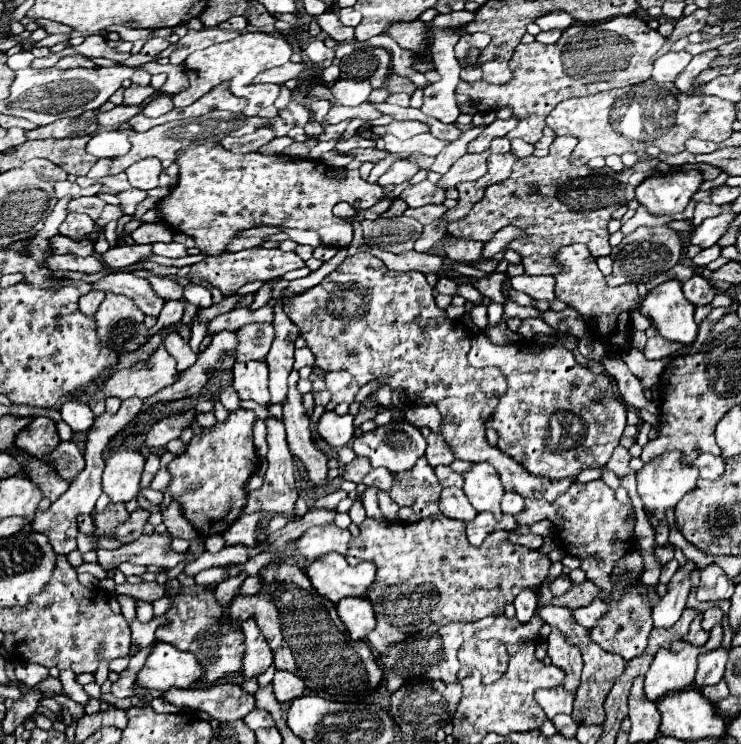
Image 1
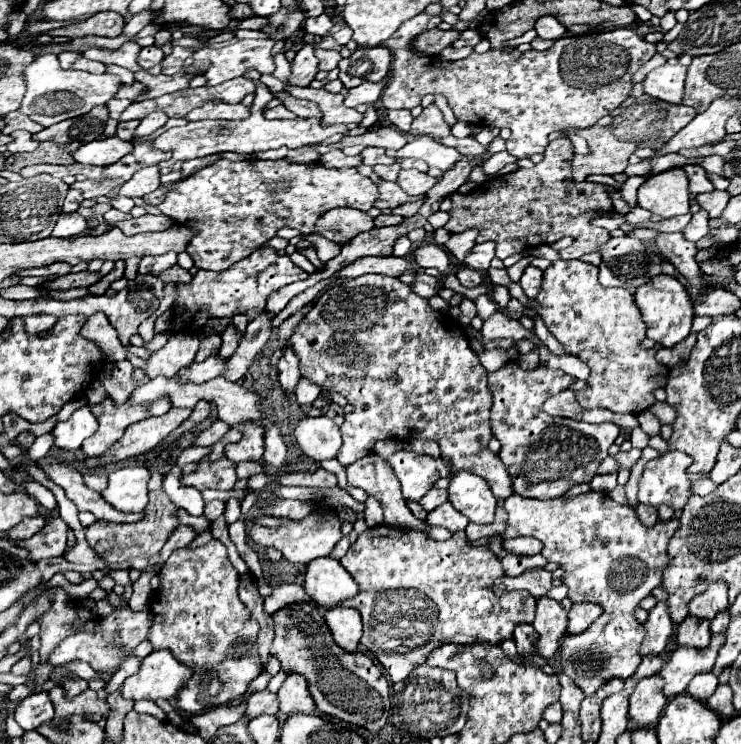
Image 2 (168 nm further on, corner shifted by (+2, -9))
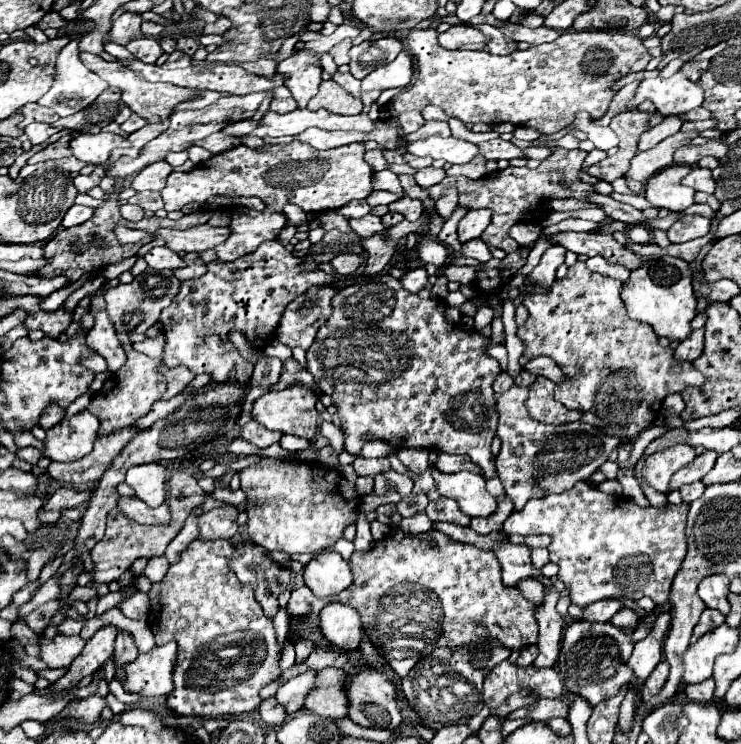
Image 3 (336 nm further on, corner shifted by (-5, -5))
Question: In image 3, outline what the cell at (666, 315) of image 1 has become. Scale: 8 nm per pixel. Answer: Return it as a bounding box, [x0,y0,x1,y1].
[621,256,697,340]

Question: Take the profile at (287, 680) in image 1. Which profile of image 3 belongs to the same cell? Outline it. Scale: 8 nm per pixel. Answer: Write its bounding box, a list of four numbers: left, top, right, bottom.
[305,668,349,718]

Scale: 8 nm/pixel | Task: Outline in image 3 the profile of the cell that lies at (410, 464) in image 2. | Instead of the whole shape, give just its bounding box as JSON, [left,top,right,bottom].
[435,452,479,472]

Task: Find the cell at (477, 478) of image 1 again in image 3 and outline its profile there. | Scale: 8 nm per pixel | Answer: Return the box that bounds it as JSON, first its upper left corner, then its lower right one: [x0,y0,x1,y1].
[431,468,497,516]

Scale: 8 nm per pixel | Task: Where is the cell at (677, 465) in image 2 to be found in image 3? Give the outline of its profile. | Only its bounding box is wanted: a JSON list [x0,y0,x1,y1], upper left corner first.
[643,444,695,492]

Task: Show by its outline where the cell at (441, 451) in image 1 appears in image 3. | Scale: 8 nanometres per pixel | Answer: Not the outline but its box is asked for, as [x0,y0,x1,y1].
[397,448,429,474]

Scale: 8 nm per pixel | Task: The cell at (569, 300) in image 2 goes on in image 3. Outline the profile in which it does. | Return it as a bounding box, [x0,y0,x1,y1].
[517,262,705,440]

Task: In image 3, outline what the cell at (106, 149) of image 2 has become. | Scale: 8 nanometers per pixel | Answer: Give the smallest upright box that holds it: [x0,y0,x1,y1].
[71,132,127,164]

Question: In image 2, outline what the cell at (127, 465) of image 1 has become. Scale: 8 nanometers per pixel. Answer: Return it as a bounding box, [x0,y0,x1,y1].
[100,466,148,512]

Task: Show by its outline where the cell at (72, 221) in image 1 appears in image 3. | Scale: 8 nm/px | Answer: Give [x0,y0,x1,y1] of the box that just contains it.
[63,204,93,228]

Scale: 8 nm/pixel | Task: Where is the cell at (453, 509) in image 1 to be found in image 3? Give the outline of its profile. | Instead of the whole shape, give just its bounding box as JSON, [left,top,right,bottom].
[425,496,471,526]

